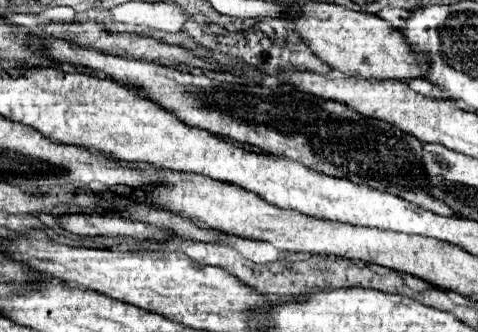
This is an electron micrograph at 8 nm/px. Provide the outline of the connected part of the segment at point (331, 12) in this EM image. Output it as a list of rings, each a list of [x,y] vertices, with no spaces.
[[[309,2],[301,6],[291,6],[293,18],[291,22],[297,26],[297,32],[305,40],[305,44],[331,68],[361,76],[361,78],[423,78],[429,70],[429,56],[425,52],[415,52],[405,36],[393,28],[389,22],[379,16],[367,12],[353,12],[349,8],[325,2]]]

